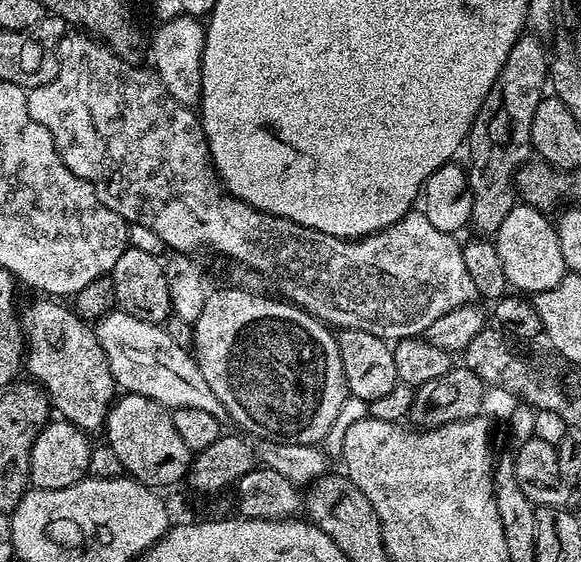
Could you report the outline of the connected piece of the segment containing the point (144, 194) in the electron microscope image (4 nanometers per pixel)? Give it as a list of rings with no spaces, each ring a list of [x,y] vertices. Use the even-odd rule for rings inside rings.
[[[71,31],[68,32],[67,36],[61,38],[57,75],[49,83],[39,85],[28,92],[27,106],[29,107],[29,115],[33,115],[33,119],[37,119],[37,123],[41,127],[45,127],[45,131],[49,131],[49,135],[53,137],[53,143],[61,155],[65,167],[69,167],[69,171],[73,171],[73,175],[88,181],[97,191],[101,203],[105,203],[105,207],[109,207],[109,211],[117,211],[117,215],[121,215],[124,221],[130,224],[141,224],[142,227],[149,228],[164,241],[168,250],[191,255],[194,254],[194,249],[212,249],[213,252],[220,253],[221,256],[235,261],[231,263],[236,266],[252,270],[259,275],[264,273],[283,292],[280,294],[292,305],[297,305],[305,312],[312,313],[313,316],[328,326],[369,331],[373,335],[394,343],[401,337],[417,337],[426,334],[429,323],[441,319],[441,315],[445,315],[449,311],[463,309],[471,300],[476,300],[477,294],[473,287],[473,278],[469,276],[469,271],[465,267],[461,241],[458,241],[460,238],[453,233],[437,231],[437,227],[433,227],[433,223],[429,223],[429,219],[425,219],[425,215],[421,215],[418,211],[405,214],[401,219],[397,219],[397,223],[393,223],[387,229],[371,233],[367,237],[348,239],[325,235],[321,231],[309,227],[301,227],[284,217],[278,217],[272,213],[263,213],[260,209],[255,209],[249,203],[234,197],[223,185],[223,180],[219,177],[219,172],[216,171],[215,164],[211,161],[211,152],[207,147],[207,140],[203,137],[203,122],[198,112],[190,105],[177,103],[177,99],[173,99],[173,95],[169,95],[169,91],[165,91],[161,79],[150,68],[125,63],[116,53],[112,53],[102,41],[86,32]]]

